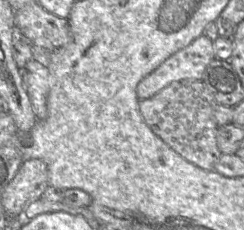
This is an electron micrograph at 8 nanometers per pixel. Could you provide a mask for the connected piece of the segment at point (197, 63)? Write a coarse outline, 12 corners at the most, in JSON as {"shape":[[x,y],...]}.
{"shape":[[203,33],[138,83],[139,100],[201,80],[214,58]]}

